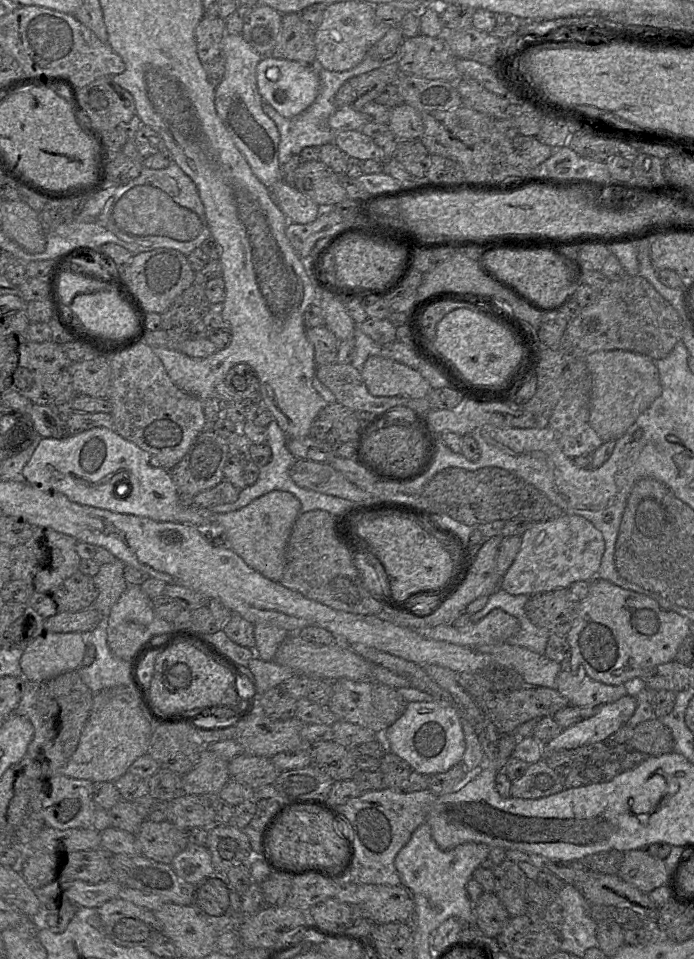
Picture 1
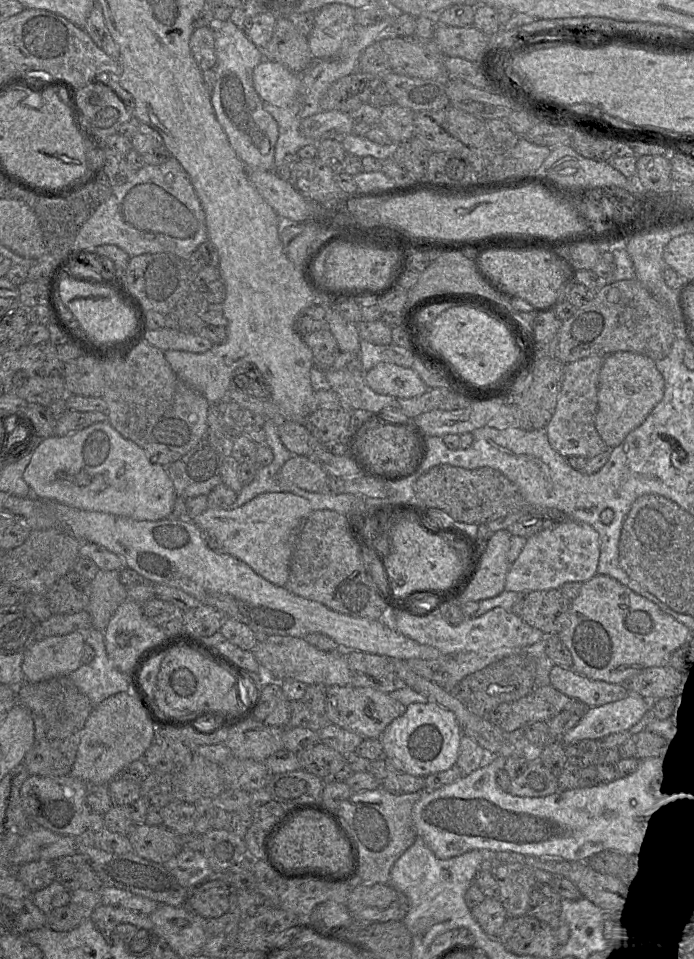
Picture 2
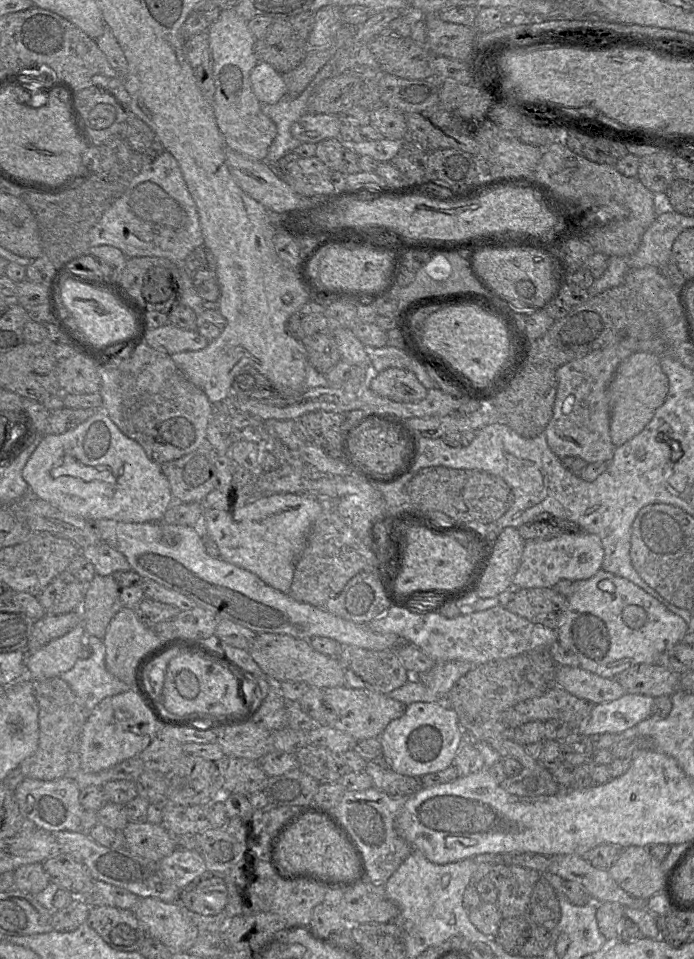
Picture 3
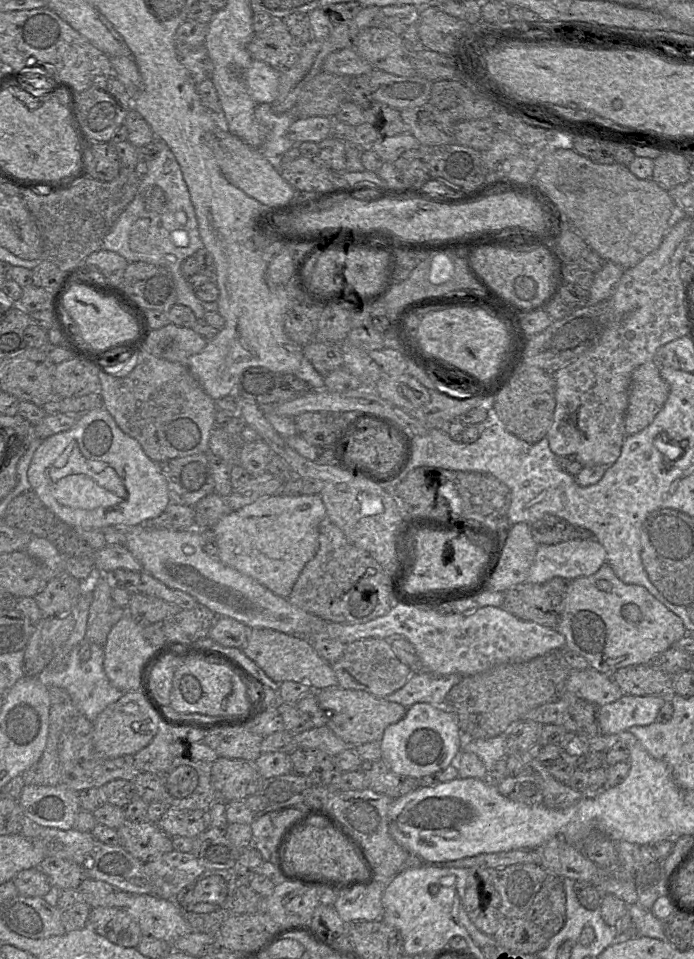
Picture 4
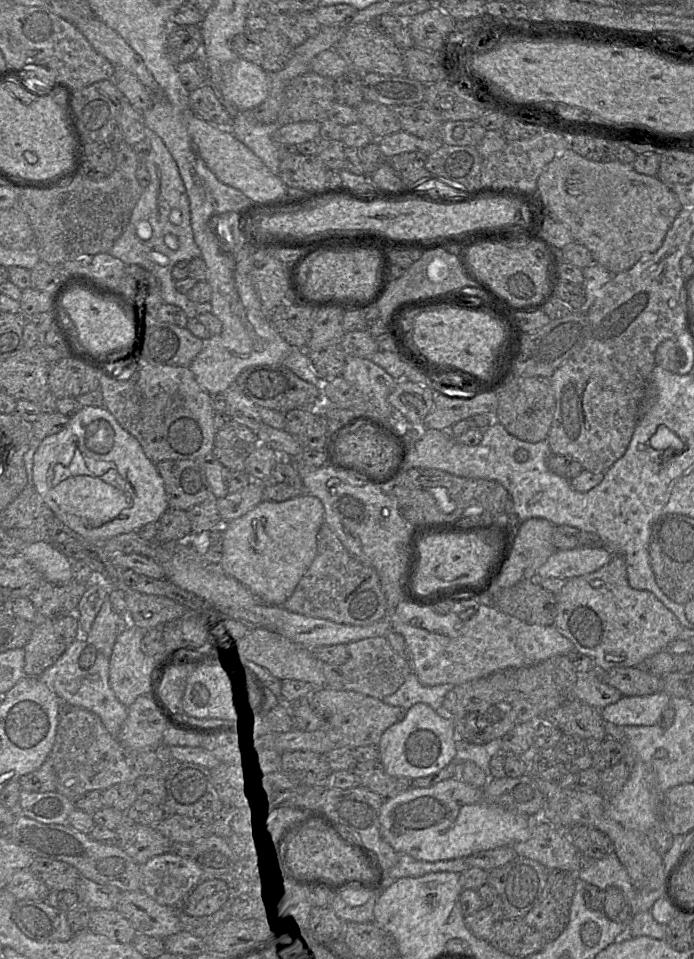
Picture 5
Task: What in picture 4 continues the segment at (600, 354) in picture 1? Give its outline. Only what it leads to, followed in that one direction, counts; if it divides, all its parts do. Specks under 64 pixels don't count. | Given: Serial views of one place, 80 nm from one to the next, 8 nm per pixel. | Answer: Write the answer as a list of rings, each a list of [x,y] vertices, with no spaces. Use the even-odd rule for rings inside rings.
[[[653,360],[638,366],[631,375],[625,432],[632,435],[642,431],[662,409],[669,395],[669,386]]]

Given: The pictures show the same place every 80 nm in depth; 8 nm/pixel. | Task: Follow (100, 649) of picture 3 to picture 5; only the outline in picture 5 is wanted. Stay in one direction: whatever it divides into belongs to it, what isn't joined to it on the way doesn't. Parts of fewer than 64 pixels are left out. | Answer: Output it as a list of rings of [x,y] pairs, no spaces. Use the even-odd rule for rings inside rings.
[[[78,636],[56,662],[39,676],[39,679],[59,697],[64,705],[81,707],[98,715],[106,729],[117,737],[127,717],[127,707],[118,700],[110,686],[109,657],[97,652],[92,667],[82,669],[79,666],[80,654],[87,645],[85,637]]]

